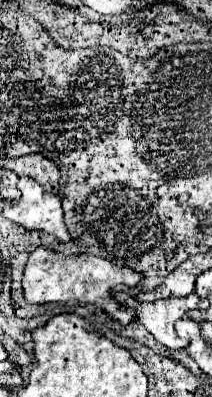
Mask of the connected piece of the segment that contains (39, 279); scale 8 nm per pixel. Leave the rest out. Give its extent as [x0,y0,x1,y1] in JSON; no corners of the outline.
[24,247,140,309]

